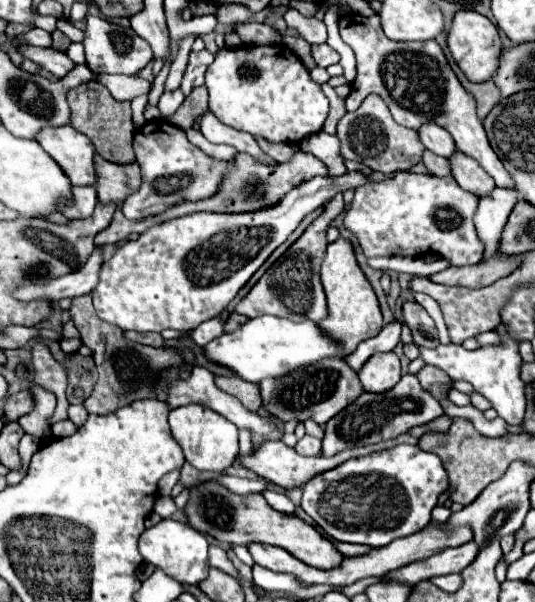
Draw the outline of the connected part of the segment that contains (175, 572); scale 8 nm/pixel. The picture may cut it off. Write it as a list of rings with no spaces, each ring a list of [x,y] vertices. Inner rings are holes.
[[[162,519],[158,525],[146,529],[140,535],[138,547],[146,563],[152,563],[180,583],[198,585],[208,575],[208,541],[200,531],[192,529],[190,525],[178,523],[174,519]]]

